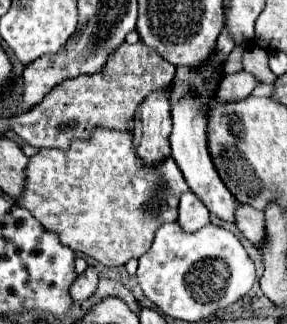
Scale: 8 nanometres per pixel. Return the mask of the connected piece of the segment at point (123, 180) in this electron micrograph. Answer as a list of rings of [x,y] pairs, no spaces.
[[[93,128],[87,140],[73,140],[67,150],[41,148],[29,158],[25,168],[25,186],[17,202],[31,210],[35,218],[47,228],[59,234],[59,240],[73,252],[87,254],[105,266],[123,266],[131,258],[141,258],[153,242],[155,230],[165,222],[177,220],[179,196],[187,190],[187,182],[173,158],[165,158],[159,164],[145,164],[137,156],[133,134],[129,130]]]

